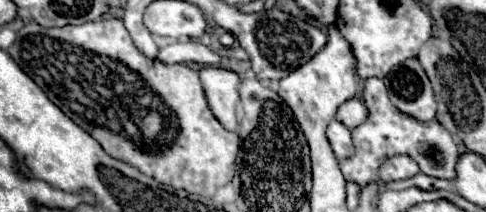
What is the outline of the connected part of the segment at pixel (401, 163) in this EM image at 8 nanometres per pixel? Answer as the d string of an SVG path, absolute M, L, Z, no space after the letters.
M394 155L388 157L380 169L378 169L378 177L382 181L392 181L392 179L410 179L414 175L418 175L418 163L410 157L410 155Z

